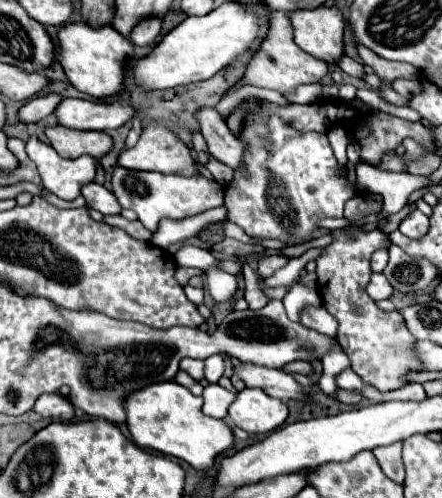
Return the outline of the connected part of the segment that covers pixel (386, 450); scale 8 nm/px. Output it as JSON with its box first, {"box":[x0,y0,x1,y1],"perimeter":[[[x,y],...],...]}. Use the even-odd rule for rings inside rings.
{"box":[374,442,404,482],"perimeter":[[[402,442],[392,446],[380,446],[374,450],[374,456],[384,470],[384,474],[394,482],[404,482],[404,462],[402,462]]]}

